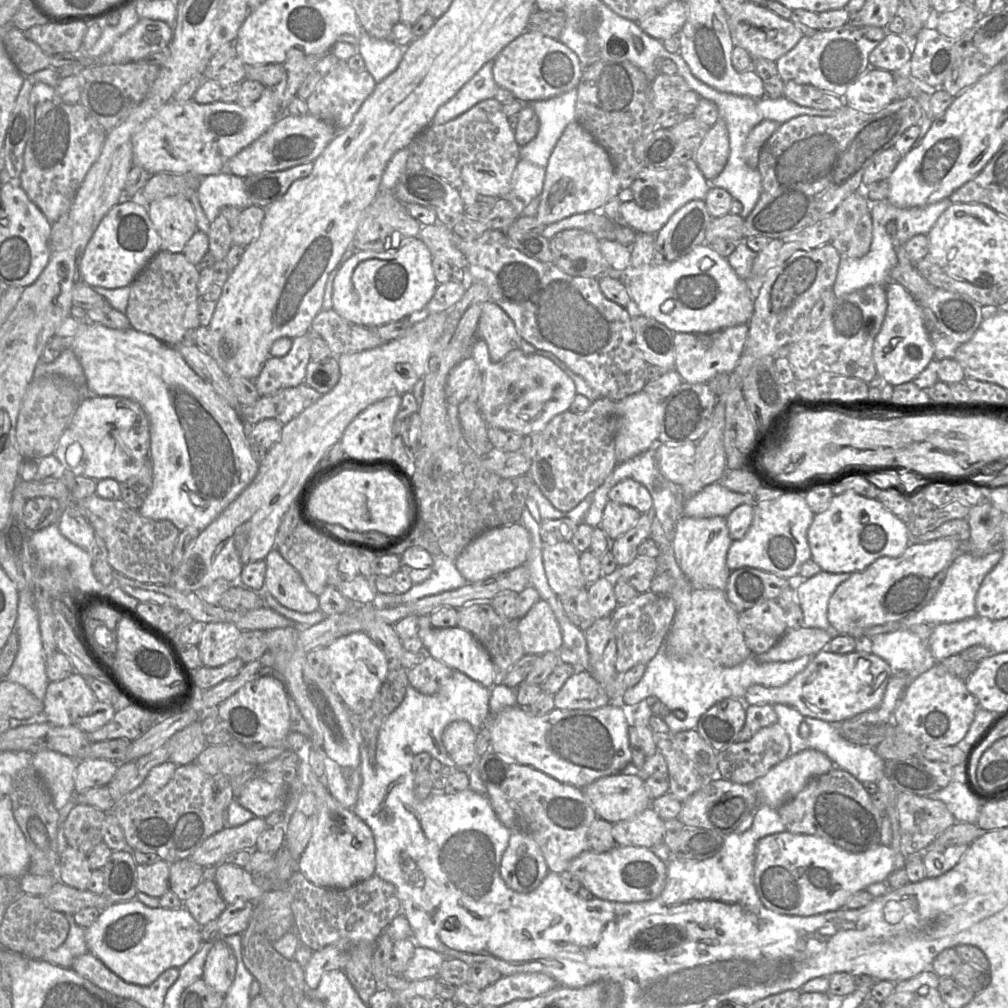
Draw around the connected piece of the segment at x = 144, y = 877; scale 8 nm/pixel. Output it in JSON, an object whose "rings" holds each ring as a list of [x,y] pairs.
{"rings":[[[160,860],[154,864],[136,867],[136,886],[139,892],[160,898],[170,890],[170,864]]]}

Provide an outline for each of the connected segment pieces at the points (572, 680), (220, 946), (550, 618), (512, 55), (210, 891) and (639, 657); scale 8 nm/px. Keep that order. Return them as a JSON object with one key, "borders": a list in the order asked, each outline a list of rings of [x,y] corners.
{"borders":[[[[577,670],[554,694],[555,709],[590,710],[611,704],[612,701],[592,673]]],[[[222,938],[215,940],[204,965],[203,980],[214,991],[226,995],[236,974],[236,957]]],[[[540,599],[529,612],[518,619],[518,631],[525,654],[541,654],[547,652],[558,652],[563,647],[563,638],[560,625],[550,605]]],[[[525,31],[506,46],[494,60],[493,77],[497,85],[513,93],[522,103],[543,101],[577,88],[582,64],[568,46],[536,31]]],[[[204,878],[183,902],[183,907],[202,926],[216,920],[227,906],[217,884],[211,878]]],[[[651,591],[638,594],[629,604],[619,605],[610,615],[617,644],[616,671],[625,673],[636,665],[646,665],[664,643],[675,614],[676,605],[669,595]]]]}

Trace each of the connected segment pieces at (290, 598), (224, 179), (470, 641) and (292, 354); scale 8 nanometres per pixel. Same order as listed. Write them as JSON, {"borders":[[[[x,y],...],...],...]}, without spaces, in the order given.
{"borders":[[[[273,549],[265,558],[264,590],[288,609],[311,613],[319,609],[319,597],[306,586],[298,571]]],[[[227,171],[202,177],[198,199],[210,223],[224,206],[245,209],[252,205],[245,191],[245,179]]],[[[461,627],[419,629],[417,636],[423,643],[426,653],[450,667],[491,688],[494,685],[494,666],[484,646],[467,630]]],[[[308,330],[292,339],[290,351],[283,357],[269,357],[255,379],[260,397],[304,383],[310,360],[310,348],[319,335]]]]}

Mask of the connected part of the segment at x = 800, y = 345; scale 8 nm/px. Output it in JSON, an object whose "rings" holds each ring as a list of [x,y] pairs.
{"rings":[[[869,285],[836,297],[833,308],[818,328],[787,347],[787,359],[796,380],[822,373],[853,377],[870,383],[877,377],[873,360],[874,341],[887,310],[885,285]]]}

